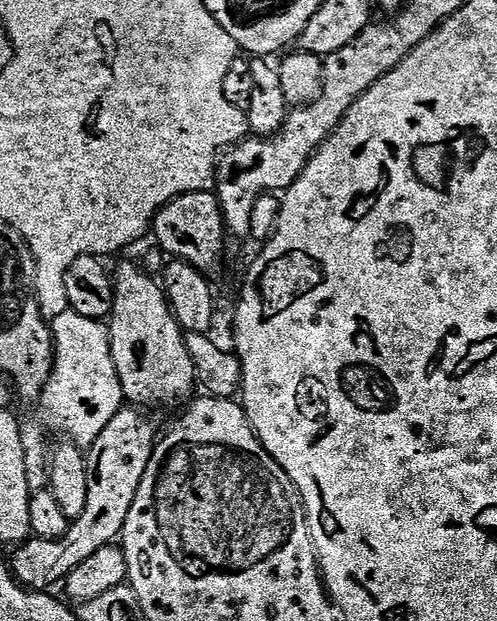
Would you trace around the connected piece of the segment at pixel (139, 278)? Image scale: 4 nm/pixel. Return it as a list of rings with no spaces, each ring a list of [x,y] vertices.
[[[124,264],[114,272],[116,293],[110,331],[114,366],[121,379],[125,401],[136,406],[187,401],[193,395],[192,384],[197,383],[197,378],[185,331],[176,321],[163,287],[157,281],[155,284],[141,268],[136,264]]]

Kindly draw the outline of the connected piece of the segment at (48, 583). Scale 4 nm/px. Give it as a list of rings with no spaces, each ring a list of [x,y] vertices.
[[[124,406],[105,426],[102,434],[87,449],[86,459],[86,506],[77,520],[71,521],[66,534],[60,540],[29,538],[10,556],[12,575],[29,590],[48,592],[52,587],[67,580],[75,568],[82,566],[90,554],[102,550],[102,546],[116,544],[126,526],[126,514],[134,506],[142,474],[156,447],[158,431],[147,411],[136,406]]]

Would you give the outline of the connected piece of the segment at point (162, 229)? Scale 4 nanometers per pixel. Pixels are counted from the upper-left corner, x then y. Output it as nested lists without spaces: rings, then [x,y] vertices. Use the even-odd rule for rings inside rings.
[[[215,191],[206,192],[187,192],[181,196],[176,196],[167,204],[162,206],[156,213],[156,218],[152,222],[151,231],[156,232],[156,240],[169,253],[169,257],[177,260],[185,260],[190,266],[194,266],[200,272],[213,274],[220,268],[220,263],[224,260],[224,247],[230,241],[228,227],[224,225],[224,215],[220,209],[220,203],[216,197]]]

